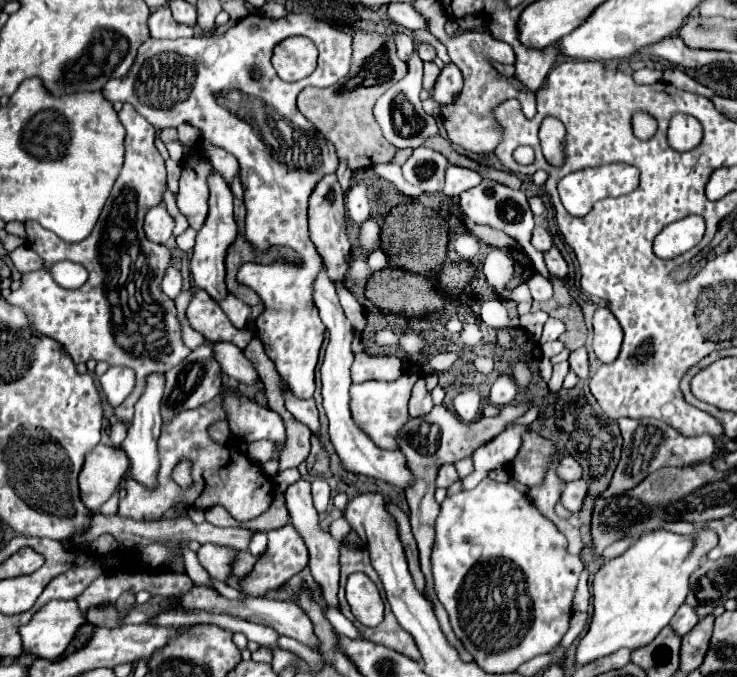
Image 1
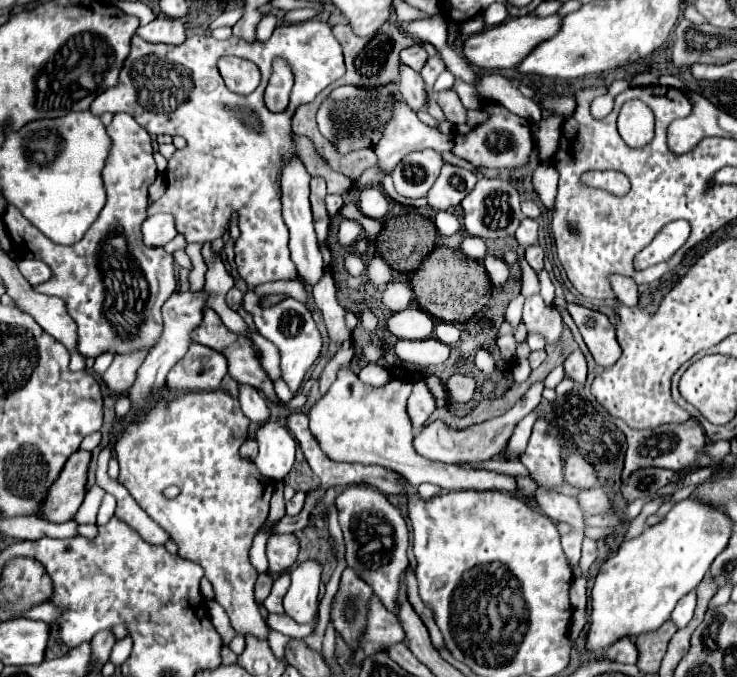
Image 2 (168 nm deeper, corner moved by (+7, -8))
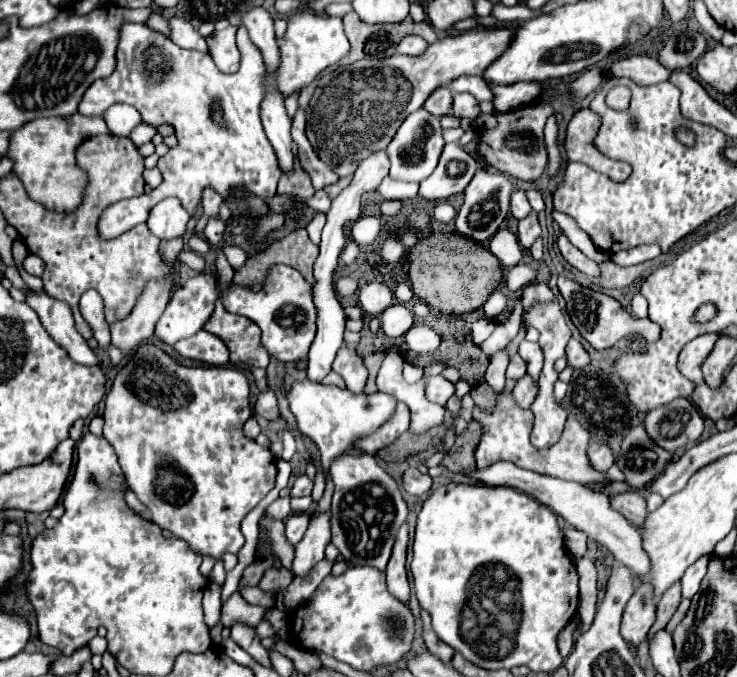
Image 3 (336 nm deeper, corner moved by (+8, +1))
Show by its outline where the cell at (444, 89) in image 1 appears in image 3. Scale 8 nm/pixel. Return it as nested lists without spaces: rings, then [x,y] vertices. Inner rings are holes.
[[[454,94],[452,110],[454,110],[454,116],[458,118],[478,118],[480,114],[478,100],[472,94]]]

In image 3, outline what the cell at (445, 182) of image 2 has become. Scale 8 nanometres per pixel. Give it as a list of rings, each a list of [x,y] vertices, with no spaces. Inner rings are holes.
[[[446,144],[436,170],[420,182],[420,196],[426,200],[446,200],[460,194],[476,170],[478,164],[472,156],[468,156],[458,144]]]

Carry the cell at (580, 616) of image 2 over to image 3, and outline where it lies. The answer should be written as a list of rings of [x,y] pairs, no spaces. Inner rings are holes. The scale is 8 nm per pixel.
[[[576,614],[566,626],[564,626],[564,630],[560,632],[560,636],[558,636],[558,644],[560,644],[560,652],[562,652],[562,656],[566,658],[568,654],[570,654],[570,650],[572,650],[572,644],[574,644],[574,632],[576,632],[576,626],[580,624],[580,614]]]

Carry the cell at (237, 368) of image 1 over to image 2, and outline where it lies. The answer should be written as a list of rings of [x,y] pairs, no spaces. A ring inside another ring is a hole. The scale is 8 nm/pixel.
[[[241,385],[239,389],[239,403],[241,403],[241,409],[243,413],[257,425],[263,425],[269,421],[271,417],[271,411],[269,411],[269,405],[267,401],[259,395],[259,391],[255,387],[249,387],[249,385]]]

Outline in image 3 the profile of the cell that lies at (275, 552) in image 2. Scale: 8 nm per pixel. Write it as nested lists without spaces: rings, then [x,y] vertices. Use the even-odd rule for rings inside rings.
[[[304,512],[304,514],[294,514],[292,518],[286,520],[286,528],[284,528],[284,536],[290,544],[298,544],[300,538],[304,536],[306,528],[308,528],[308,516],[310,512]]]

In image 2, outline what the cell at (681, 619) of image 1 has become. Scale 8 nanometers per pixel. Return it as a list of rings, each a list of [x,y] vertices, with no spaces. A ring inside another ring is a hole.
[[[691,591],[691,593],[687,593],[685,597],[681,597],[681,601],[677,603],[677,607],[675,607],[673,613],[671,613],[671,617],[673,617],[673,621],[677,623],[679,629],[685,627],[685,625],[691,621],[693,609],[695,609],[695,593]]]

